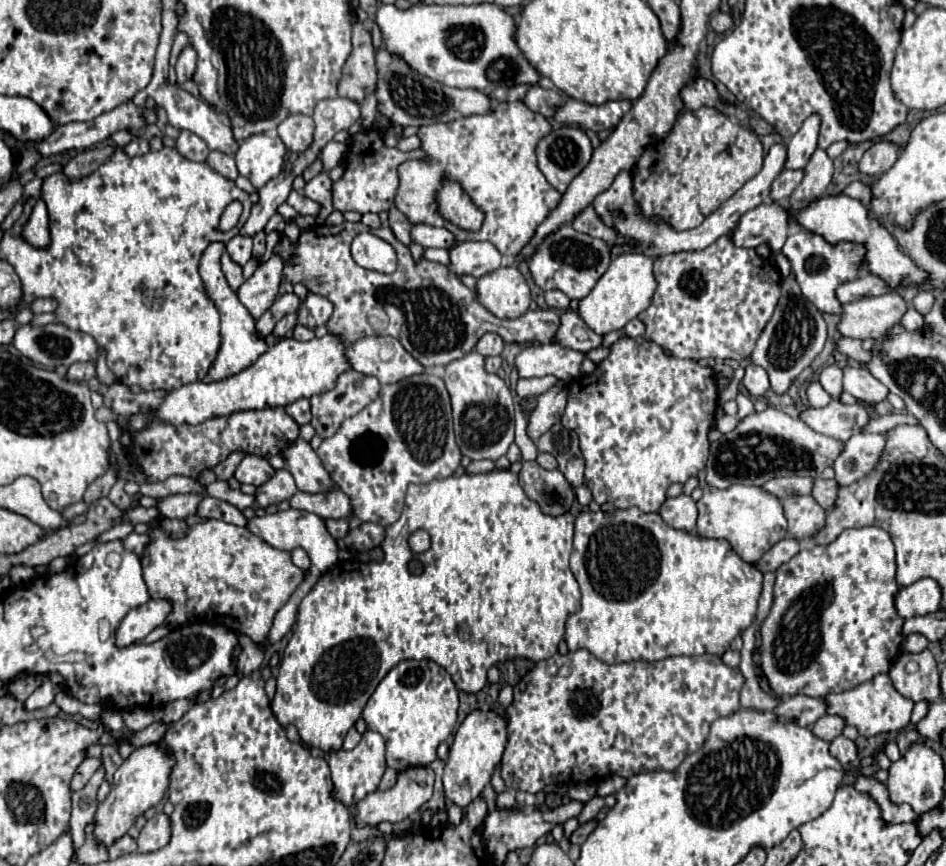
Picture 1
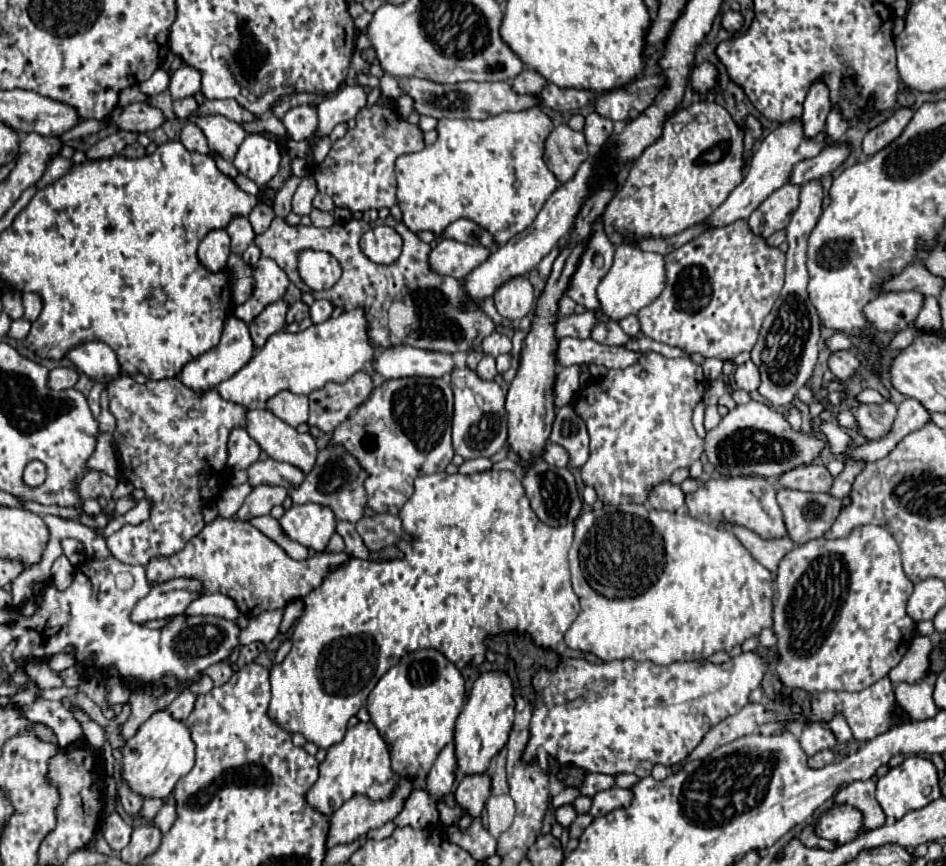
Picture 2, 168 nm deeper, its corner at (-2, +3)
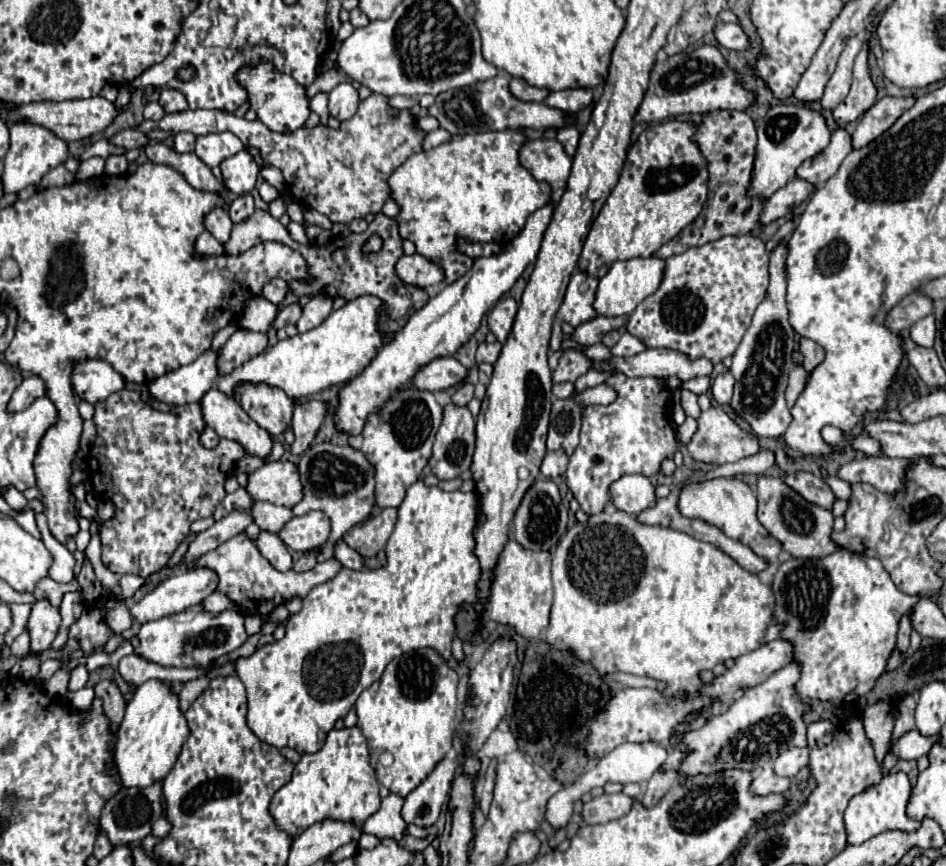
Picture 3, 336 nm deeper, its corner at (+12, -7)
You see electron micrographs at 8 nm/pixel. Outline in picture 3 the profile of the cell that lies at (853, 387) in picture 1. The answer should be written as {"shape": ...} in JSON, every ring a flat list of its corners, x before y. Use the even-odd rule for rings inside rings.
{"shape":[[802,337,800,343,798,343,798,347,800,347,800,353,804,355,802,367,804,367,806,371,812,371,816,365,820,365,820,363,824,361,824,349,822,349,816,341]]}

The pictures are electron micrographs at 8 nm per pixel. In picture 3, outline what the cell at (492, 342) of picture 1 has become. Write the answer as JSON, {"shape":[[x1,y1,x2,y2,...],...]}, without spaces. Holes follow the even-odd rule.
{"shape":[[496,341,496,343,480,343,478,345,478,351,476,351,476,361,478,363,494,363,500,355,500,349,502,345]]}

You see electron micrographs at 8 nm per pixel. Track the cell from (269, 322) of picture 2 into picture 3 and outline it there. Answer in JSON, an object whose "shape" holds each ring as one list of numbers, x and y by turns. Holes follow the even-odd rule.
{"shape":[[238,329,226,345,218,351,216,367,220,375,232,373,236,367,244,365,248,359,260,355,268,345,266,333,254,333,254,331,242,331]]}

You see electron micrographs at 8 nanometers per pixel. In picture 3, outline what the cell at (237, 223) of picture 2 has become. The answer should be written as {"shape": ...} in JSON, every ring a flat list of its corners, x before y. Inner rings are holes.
{"shape":[[214,207,206,217,204,217,204,227,220,241,226,243,232,231,232,219,228,217,228,211,222,207]]}

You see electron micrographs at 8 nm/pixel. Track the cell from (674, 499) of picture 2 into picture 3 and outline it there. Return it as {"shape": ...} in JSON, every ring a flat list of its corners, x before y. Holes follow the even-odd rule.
{"shape":[[622,475,608,489,612,505,628,515,636,515,656,503,654,485,644,475]]}

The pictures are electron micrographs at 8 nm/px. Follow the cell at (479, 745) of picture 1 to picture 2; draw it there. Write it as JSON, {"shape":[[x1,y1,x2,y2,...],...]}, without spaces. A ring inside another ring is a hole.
{"shape":[[490,671,476,679,470,697,456,721,456,763,462,775,484,775,494,755,506,745,514,723,514,689,506,673]]}

